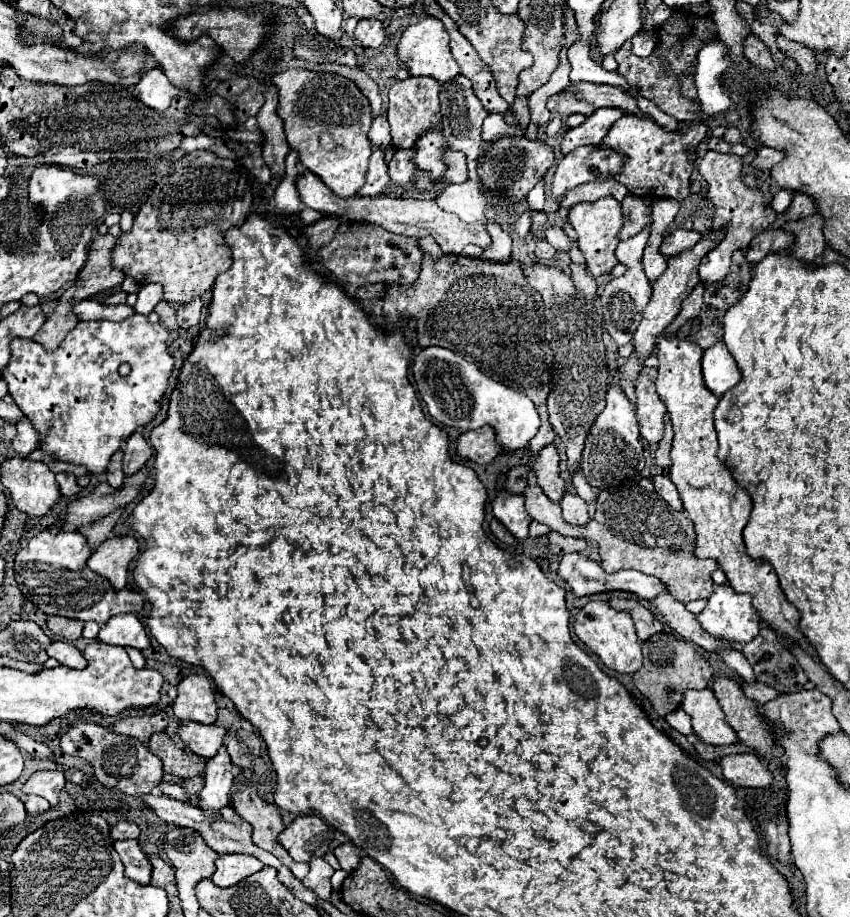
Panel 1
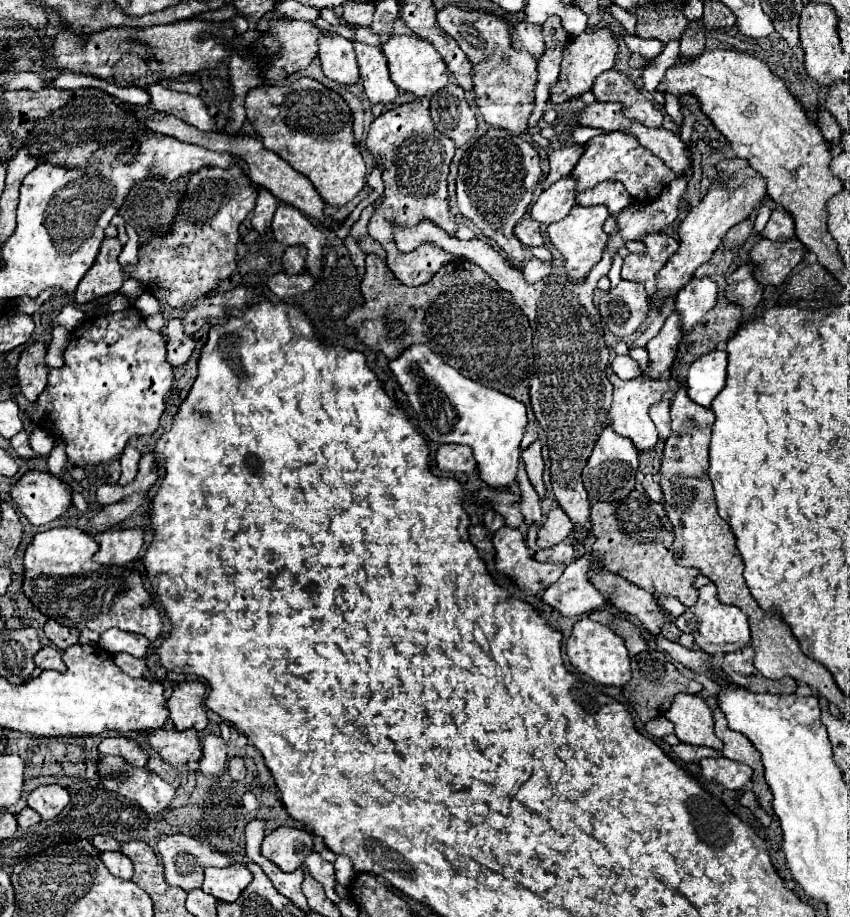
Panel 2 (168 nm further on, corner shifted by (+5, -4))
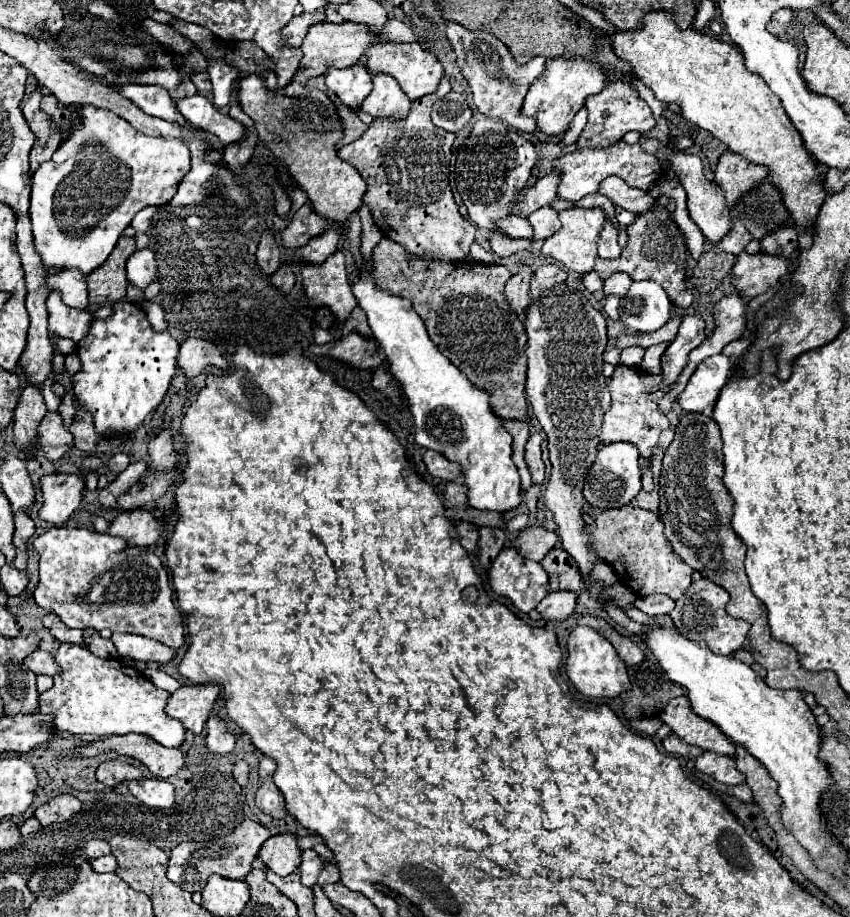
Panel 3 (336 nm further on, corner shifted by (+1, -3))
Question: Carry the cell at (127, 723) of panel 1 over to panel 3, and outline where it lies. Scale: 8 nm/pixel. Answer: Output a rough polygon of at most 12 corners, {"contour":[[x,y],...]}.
{"contour":[[120,759],[98,765],[96,779],[114,787],[128,779],[140,779],[142,769]]}

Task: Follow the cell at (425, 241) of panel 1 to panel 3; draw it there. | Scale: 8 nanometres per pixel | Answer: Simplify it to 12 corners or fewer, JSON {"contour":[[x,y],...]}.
{"contour":[[374,119],[338,149],[364,203],[408,259],[464,261],[476,227],[448,167],[456,135],[430,119]]}

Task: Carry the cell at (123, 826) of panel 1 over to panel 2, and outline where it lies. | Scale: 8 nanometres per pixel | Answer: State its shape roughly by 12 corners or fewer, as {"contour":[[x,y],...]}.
{"contour":[[94,836],[92,844],[98,852],[120,850],[120,844],[106,836]]}

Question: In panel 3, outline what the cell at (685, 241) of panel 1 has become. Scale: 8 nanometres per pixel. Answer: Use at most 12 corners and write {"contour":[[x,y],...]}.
{"contour":[[670,211],[628,225],[620,259],[596,259],[602,279],[624,271],[656,281],[684,309],[684,237]]}

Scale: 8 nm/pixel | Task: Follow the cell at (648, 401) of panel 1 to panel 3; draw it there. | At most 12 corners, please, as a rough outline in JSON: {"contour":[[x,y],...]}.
{"contour":[[618,365],[600,443],[628,441],[652,457],[668,429],[662,375]]}

